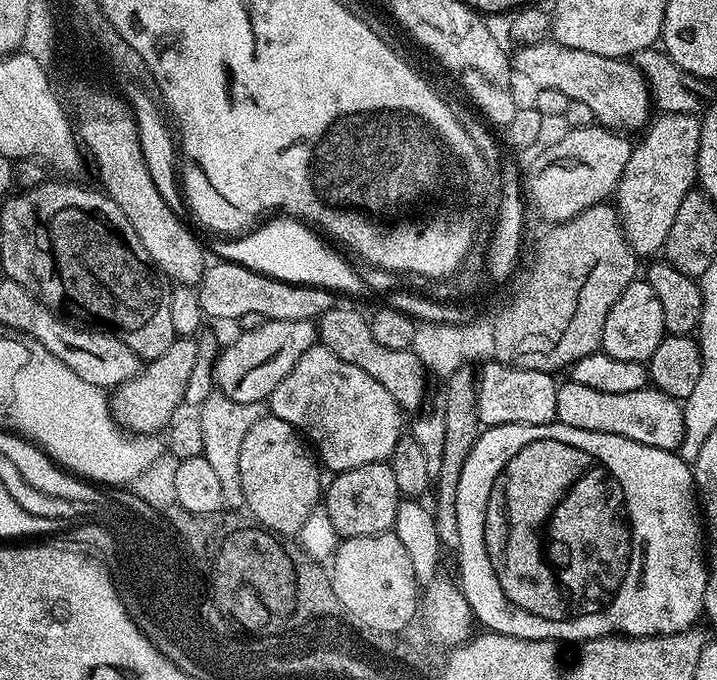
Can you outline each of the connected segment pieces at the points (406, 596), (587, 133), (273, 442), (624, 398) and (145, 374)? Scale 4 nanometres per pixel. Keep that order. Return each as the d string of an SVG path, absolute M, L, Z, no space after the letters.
M389 530L382 534L370 534L362 538L341 539L330 557L331 564L331 595L336 595L334 600L337 605L351 608L359 627L376 630L379 634L384 630L392 630L395 634L400 634L415 616L417 619L418 585L414 578L414 566L410 566L410 558L406 555L406 546L402 546L402 542L398 542L395 532Z
M573 128L565 133L529 166L528 172L526 168L522 176L522 192L531 211L533 208L552 224L561 224L590 206L605 203L615 193L634 147L627 135L613 132L611 128Z
M271 414L266 415L262 417L260 421L255 422L250 430L246 431L246 438L242 441L241 454L239 455L239 472L242 480L242 494L245 495L245 509L247 509L248 512L252 511L253 518L257 520L255 523L269 533L279 534L278 532L281 532L284 536L295 537L297 533L299 533L300 527L306 522L306 518L310 518L310 514L317 511L318 505L321 503L322 480L320 484L320 472L322 473L322 468L318 463L317 457L310 451L309 445L302 439L301 433L293 428L292 425L282 422L282 418L278 418L277 416Z
M569 379L558 387L556 420L566 426L574 426L574 430L618 434L622 438L630 438L634 442L642 442L646 446L654 446L667 452L676 452L679 449L684 433L684 409L681 401L670 398L665 392L660 392L651 386L633 390L630 394L606 394L606 390L593 390L590 386L582 386Z
M178 338L170 346L170 350L166 350L166 354L162 354L157 360L147 361L134 378L130 378L125 384L117 386L110 396L112 415L115 416L117 424L133 434L156 434L159 433L159 428L160 431L167 429L177 415L176 407L185 403L184 395L187 392L187 383L190 374L193 373L197 354L198 346L195 339Z

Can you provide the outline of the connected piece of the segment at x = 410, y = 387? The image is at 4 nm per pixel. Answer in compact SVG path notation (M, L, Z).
M334 306L326 310L318 321L318 340L326 350L330 350L330 354L338 354L342 362L350 362L350 366L358 366L358 370L366 370L366 374L370 374L374 382L379 382L405 413L415 413L415 408L423 402L426 364L407 348L390 350L379 345L374 339L369 317L363 316L358 309Z

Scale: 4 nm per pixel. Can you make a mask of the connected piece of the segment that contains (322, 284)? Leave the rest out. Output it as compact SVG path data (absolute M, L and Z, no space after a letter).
M276 216L266 224L257 225L252 231L235 238L218 238L210 250L217 255L217 259L227 263L246 266L258 273L264 273L275 280L286 281L297 286L325 288L328 291L348 296L358 296L365 293L365 283L360 278L354 264L350 264L340 253L336 252L329 241L326 241L317 231L293 217Z

